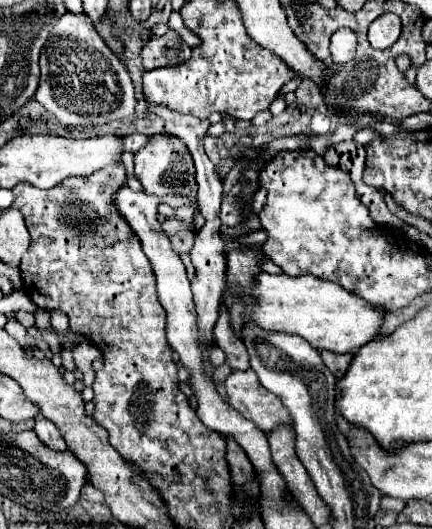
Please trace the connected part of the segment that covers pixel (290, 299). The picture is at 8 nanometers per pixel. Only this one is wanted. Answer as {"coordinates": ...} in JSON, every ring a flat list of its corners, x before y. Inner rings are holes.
{"coordinates":[[263,273,257,279,259,285,247,291,251,299,257,299,255,303,247,299,235,301,231,295,225,295,237,337,241,337,243,321,253,319,267,331,301,335,315,349,327,349,333,353,351,353,363,347,365,343,373,341,381,333,385,313,379,311,375,305,367,303,365,299,351,295,351,291,343,291,343,287,339,287,337,283,313,275,289,277,285,273,281,275]]}

